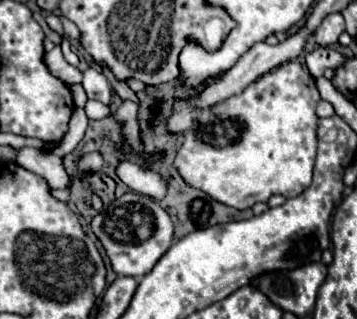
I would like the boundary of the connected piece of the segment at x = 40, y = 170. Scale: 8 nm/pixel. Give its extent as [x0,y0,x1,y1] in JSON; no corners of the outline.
[16,146,70,190]

